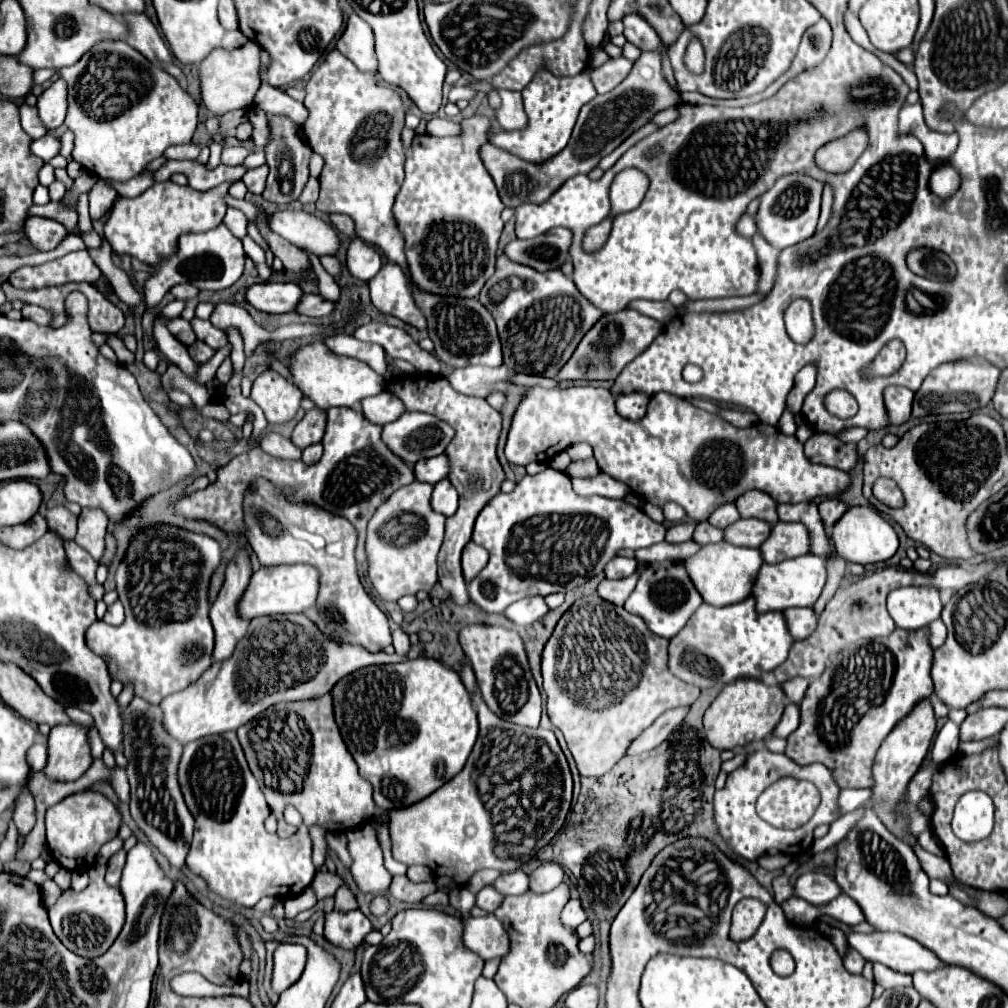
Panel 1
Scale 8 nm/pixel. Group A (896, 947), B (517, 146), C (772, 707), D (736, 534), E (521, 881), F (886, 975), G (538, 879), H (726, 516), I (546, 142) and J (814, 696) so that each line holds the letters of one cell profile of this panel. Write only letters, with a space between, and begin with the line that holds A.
A
B I
C
D
E
F
G
H
J

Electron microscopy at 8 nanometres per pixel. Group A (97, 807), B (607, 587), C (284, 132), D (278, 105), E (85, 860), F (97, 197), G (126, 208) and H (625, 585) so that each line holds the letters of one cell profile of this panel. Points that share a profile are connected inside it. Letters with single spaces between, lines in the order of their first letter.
A E
B H
C
D
F
G

